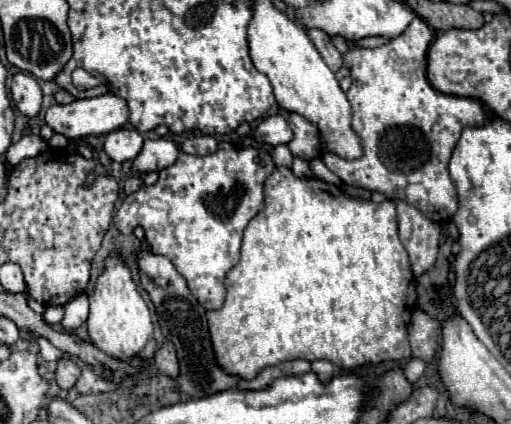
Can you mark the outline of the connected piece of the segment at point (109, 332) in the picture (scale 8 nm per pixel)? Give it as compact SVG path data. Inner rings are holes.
M111 251L105 257L105 265L101 275L95 281L95 289L89 297L91 311L87 319L87 331L97 349L107 353L109 357L117 359L131 359L135 357L145 343L153 337L153 323L151 313L145 299L139 293L137 283L133 281L131 269L119 251Z

